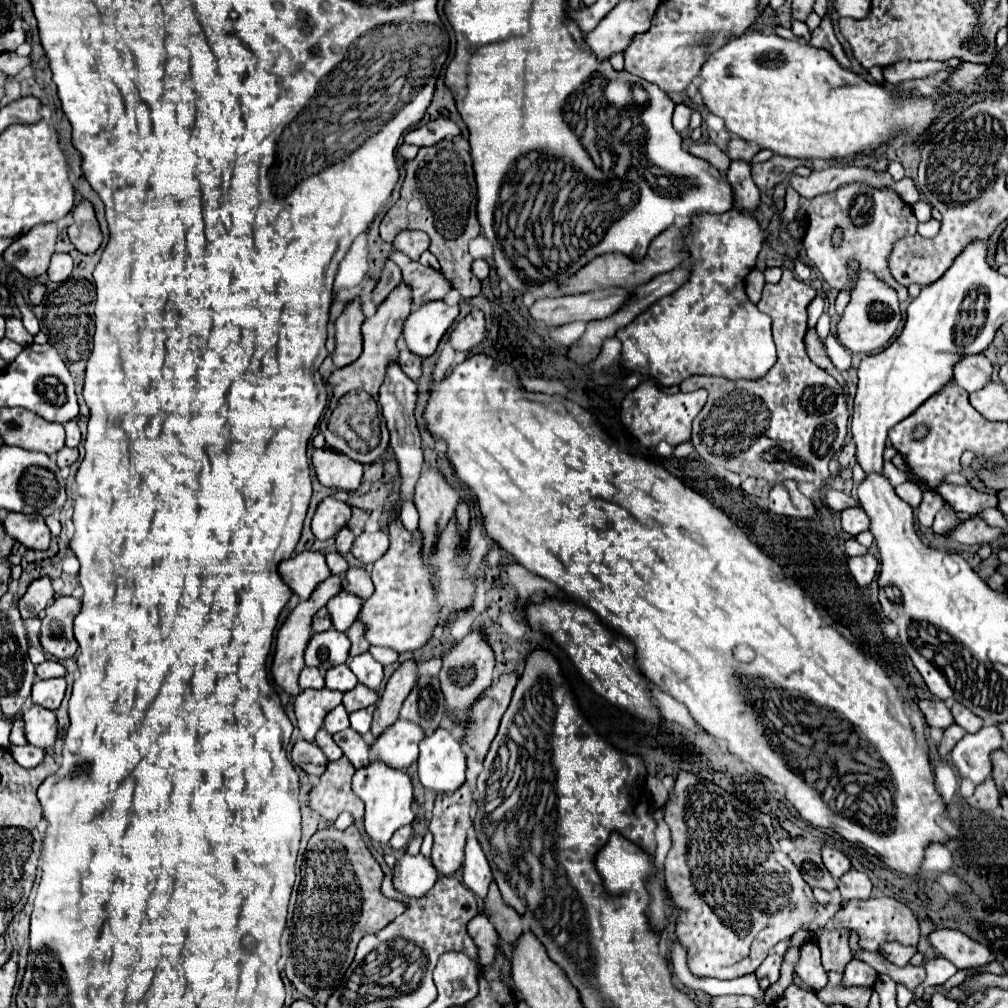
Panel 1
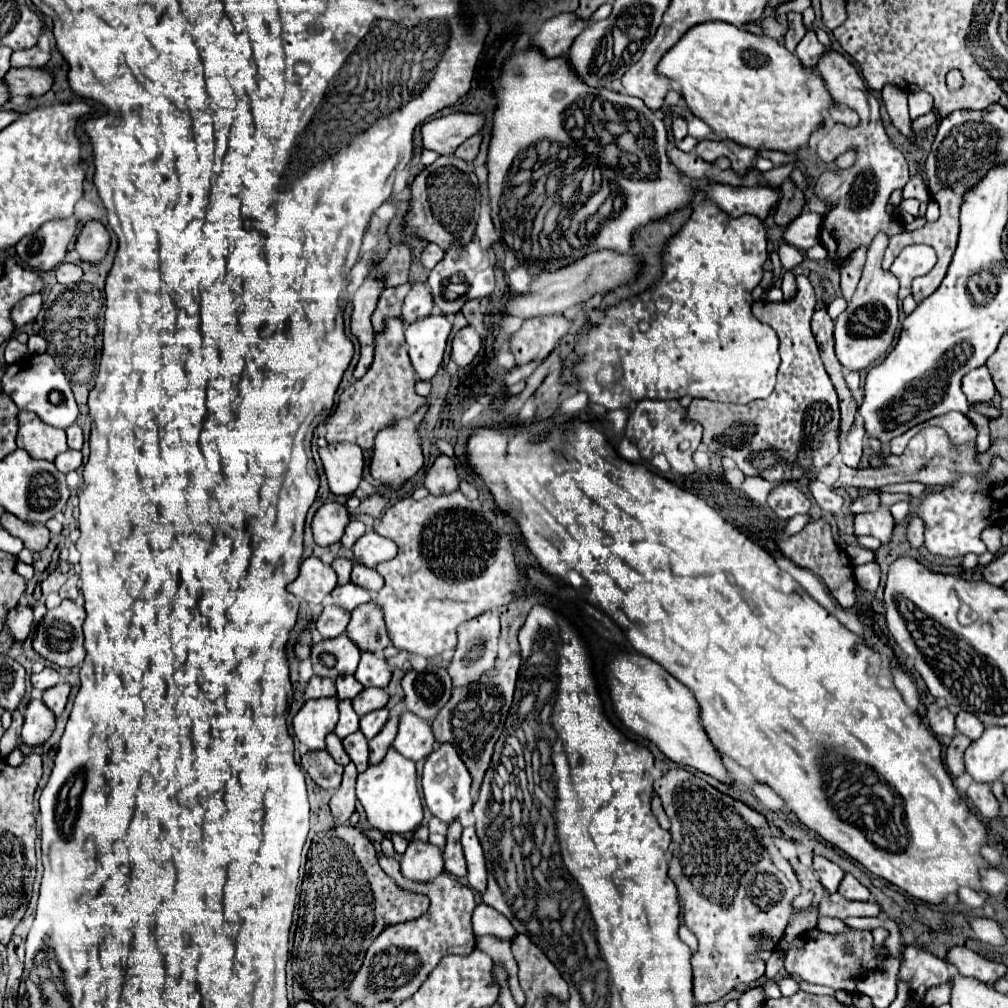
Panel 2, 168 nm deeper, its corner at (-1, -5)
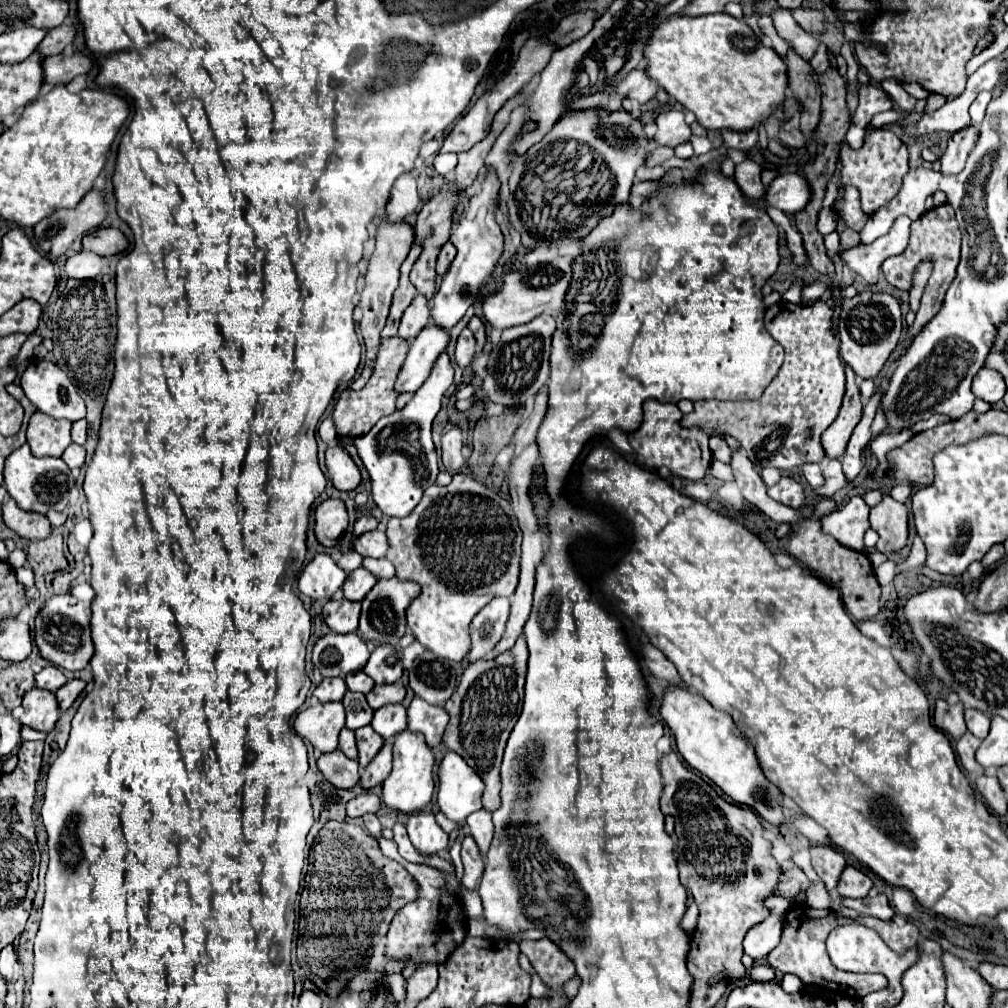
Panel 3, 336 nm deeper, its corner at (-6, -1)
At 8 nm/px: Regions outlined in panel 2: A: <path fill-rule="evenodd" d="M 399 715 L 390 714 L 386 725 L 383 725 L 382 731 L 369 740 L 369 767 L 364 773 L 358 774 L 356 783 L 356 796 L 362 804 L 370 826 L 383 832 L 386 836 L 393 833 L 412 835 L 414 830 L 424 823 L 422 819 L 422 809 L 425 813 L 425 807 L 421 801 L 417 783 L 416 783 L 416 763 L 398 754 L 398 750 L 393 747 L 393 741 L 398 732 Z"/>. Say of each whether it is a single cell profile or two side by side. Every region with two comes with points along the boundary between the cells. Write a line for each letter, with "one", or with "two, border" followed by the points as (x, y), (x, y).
A: two, border (392, 746), (387, 749), (377, 764), (369, 766)

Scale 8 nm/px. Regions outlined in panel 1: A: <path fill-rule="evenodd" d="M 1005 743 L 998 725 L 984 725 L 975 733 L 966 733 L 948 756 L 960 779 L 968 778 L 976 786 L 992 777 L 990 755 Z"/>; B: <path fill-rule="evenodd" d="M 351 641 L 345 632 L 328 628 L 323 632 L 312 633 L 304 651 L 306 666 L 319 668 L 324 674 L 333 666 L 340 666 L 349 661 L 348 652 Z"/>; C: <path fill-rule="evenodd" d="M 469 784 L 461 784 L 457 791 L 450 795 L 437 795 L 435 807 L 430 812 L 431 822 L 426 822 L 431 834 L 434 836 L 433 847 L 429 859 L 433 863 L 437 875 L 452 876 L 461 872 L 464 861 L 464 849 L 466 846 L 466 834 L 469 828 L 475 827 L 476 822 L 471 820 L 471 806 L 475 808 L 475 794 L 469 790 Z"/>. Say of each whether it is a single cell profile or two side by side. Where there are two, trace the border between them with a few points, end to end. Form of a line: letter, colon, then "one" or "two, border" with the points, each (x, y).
A: one
B: one
C: one

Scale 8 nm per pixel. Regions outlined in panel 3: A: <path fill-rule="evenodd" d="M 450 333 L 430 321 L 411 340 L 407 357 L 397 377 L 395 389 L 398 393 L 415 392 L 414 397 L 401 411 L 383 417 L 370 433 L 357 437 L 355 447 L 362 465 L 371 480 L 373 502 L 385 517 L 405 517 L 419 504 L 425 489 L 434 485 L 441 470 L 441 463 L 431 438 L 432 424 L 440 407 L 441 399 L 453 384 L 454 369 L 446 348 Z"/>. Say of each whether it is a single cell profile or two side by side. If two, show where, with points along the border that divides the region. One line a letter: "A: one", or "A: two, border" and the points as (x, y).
A: two, border (445, 352), (438, 357), (428, 376), (416, 392)

